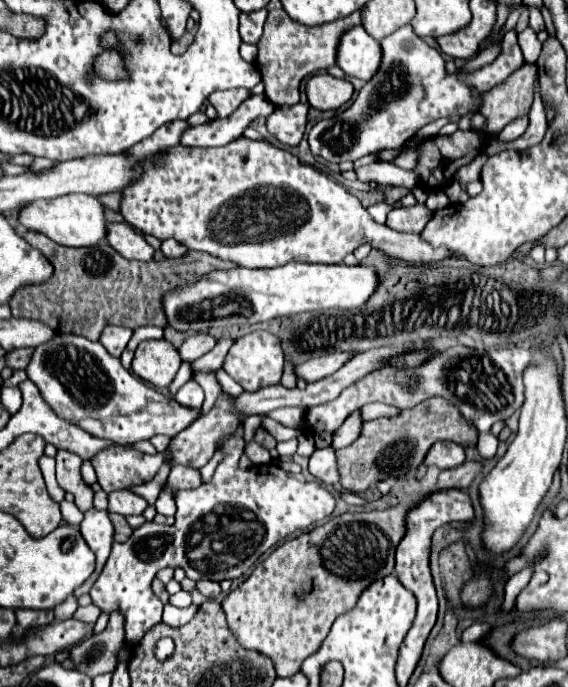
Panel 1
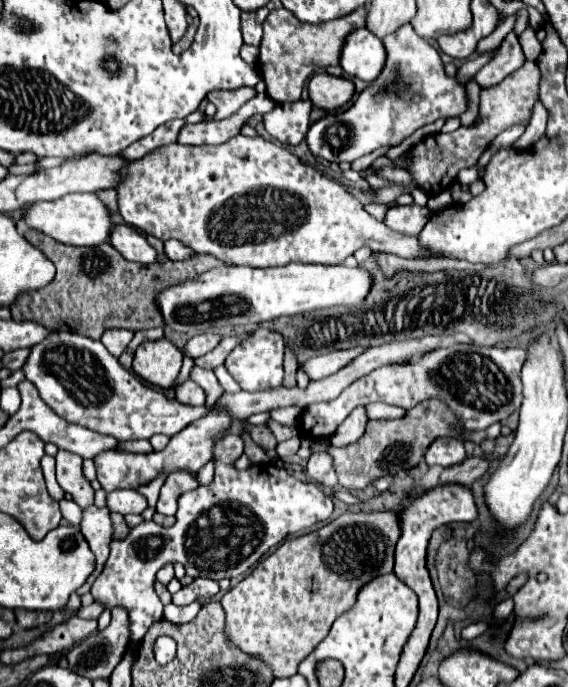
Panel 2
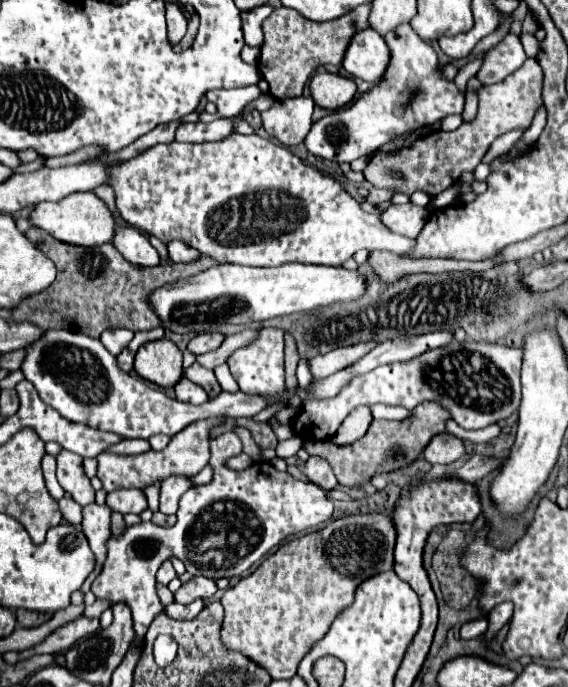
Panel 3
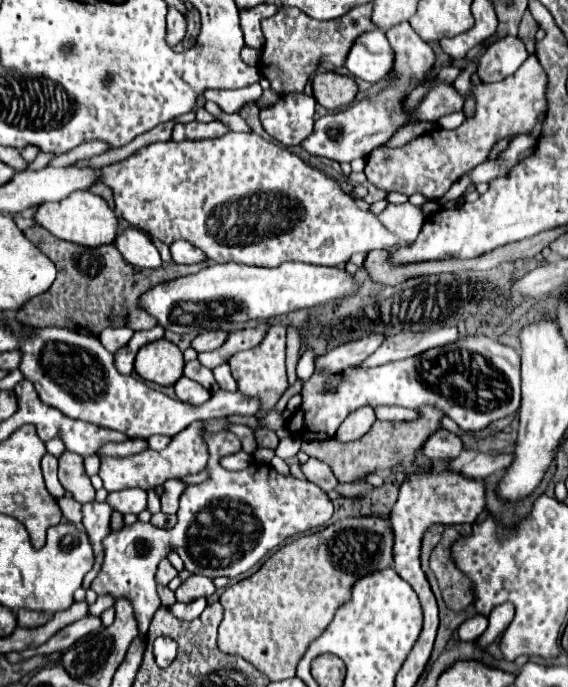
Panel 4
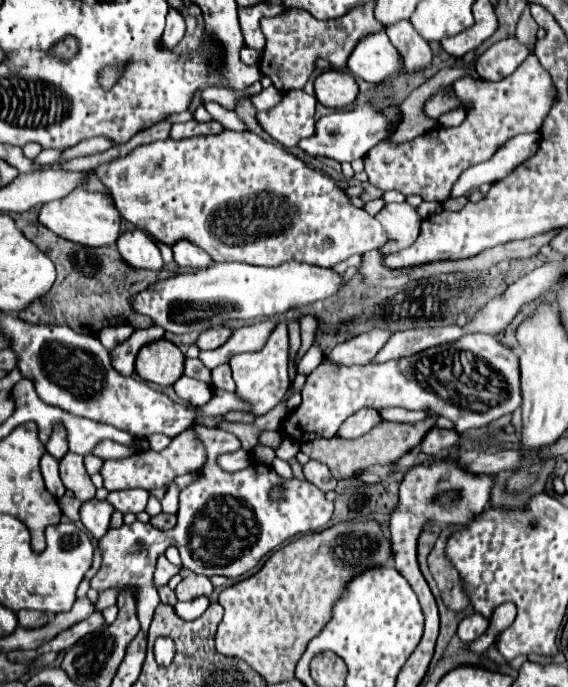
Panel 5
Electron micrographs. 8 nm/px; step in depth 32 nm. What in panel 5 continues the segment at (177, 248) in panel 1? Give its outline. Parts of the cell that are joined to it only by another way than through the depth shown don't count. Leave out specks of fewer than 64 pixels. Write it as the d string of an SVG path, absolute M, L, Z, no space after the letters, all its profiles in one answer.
M180 240L176 246L172 246L174 252L174 260L178 266L182 268L196 268L196 270L204 270L210 264L214 264L214 260L196 244L188 242L188 240Z

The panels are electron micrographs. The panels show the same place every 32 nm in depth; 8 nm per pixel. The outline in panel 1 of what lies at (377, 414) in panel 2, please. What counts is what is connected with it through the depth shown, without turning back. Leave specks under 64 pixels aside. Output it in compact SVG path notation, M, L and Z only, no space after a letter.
M366 404L362 408L362 418L372 420L372 418L382 418L382 416L398 416L402 410L386 404Z

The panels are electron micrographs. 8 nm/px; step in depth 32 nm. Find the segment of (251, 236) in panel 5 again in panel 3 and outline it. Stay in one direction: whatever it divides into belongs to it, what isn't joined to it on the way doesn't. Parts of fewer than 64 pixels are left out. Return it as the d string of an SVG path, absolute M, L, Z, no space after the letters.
M232 132L230 136L226 136L224 140L218 142L200 142L200 144L180 144L180 142L170 142L170 144L156 144L148 150L144 150L142 154L138 154L136 158L130 158L126 162L116 164L114 168L108 168L108 184L114 188L116 194L116 208L120 212L120 216L136 226L138 230L142 230L144 234L156 236L160 238L164 244L172 242L172 240L182 240L186 244L190 244L192 248L200 250L204 256L214 258L216 262L224 264L224 262L234 262L234 264L244 264L244 266L280 266L286 262L304 262L304 264L322 264L322 266L342 266L354 252L358 250L390 250L394 254L404 254L408 252L408 248L412 248L412 244L416 244L414 240L408 240L404 236L398 236L394 232L390 232L376 214L368 214L360 208L358 200L354 200L334 178L324 176L320 170L304 164L298 156L294 156L286 146L278 146L272 140L266 140L258 134L238 134Z

